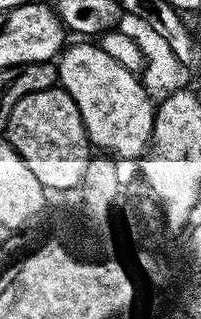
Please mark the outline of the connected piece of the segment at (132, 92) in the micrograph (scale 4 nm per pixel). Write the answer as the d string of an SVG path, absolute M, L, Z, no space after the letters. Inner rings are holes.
M71 43L57 57L58 84L70 95L72 102L78 104L86 137L95 149L111 148L115 157L141 157L147 151L154 129L156 104L150 101L151 93L135 73L120 66L116 58L104 54L97 43L82 43L86 44Z

